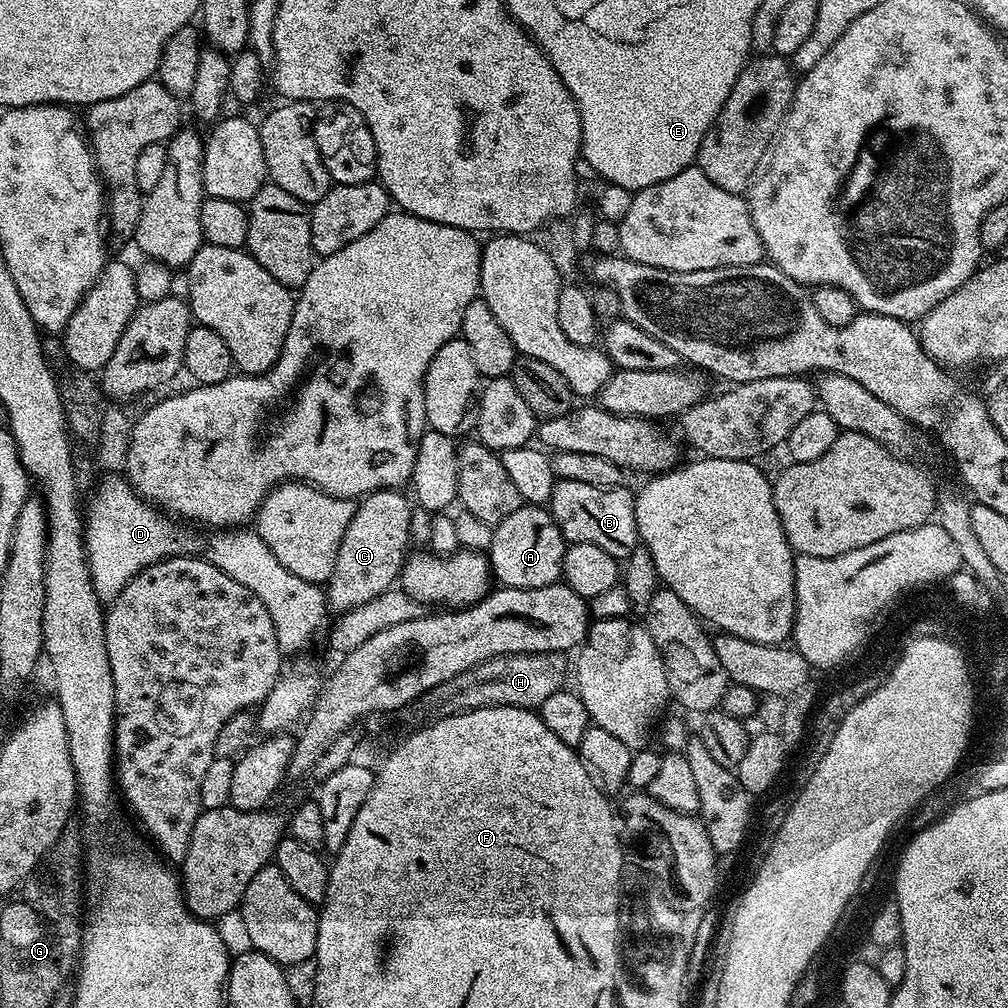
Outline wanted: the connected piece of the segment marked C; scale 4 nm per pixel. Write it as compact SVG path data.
M384 486L379 492L367 493L357 503L356 512L342 537L333 573L326 583L328 606L333 613L343 614L362 606L389 591L397 583L410 552L408 535L412 532L414 509L413 501L408 501L400 492L403 491Z

